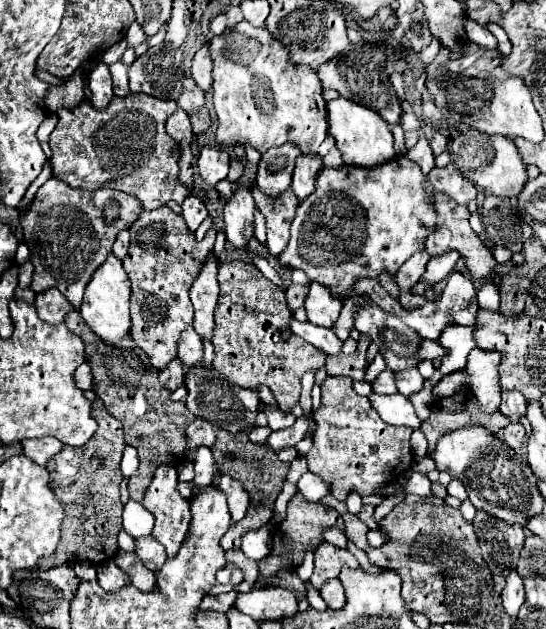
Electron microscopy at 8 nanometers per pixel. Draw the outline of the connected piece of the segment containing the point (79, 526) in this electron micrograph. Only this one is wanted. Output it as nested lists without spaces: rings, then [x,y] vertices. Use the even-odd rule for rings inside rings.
[[[95,400],[93,402],[93,410],[91,416],[97,420],[99,428],[97,432],[91,436],[91,440],[81,446],[81,448],[67,448],[63,446],[63,450],[59,454],[55,454],[49,462],[47,462],[47,472],[49,472],[49,486],[51,490],[55,490],[55,496],[59,498],[59,502],[63,502],[63,510],[65,510],[65,518],[63,518],[63,526],[61,526],[61,540],[59,546],[55,550],[53,556],[39,560],[39,568],[47,570],[47,568],[55,568],[55,566],[63,566],[67,562],[91,562],[91,564],[101,564],[107,560],[113,560],[117,556],[117,534],[121,530],[121,514],[123,514],[123,504],[119,502],[119,484],[123,480],[119,464],[121,464],[121,456],[123,456],[123,448],[125,448],[125,440],[123,440],[123,428],[119,424],[119,420],[115,420],[105,408],[103,402]]]

